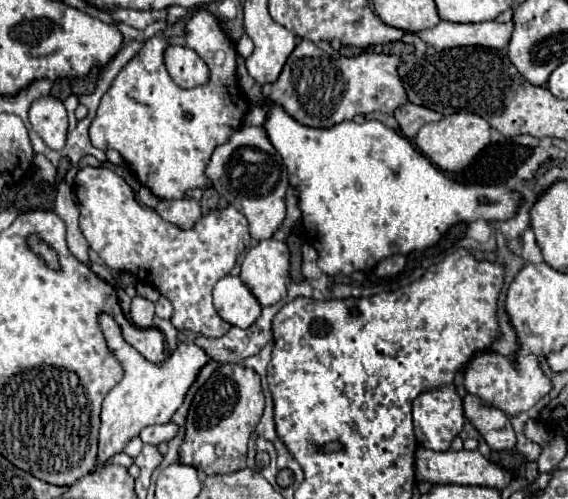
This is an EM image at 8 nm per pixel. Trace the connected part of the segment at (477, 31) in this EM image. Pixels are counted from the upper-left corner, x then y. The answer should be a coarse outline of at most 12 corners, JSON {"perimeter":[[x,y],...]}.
{"perimeter":[[512,22],[454,24],[416,32],[436,50],[506,48]]}

